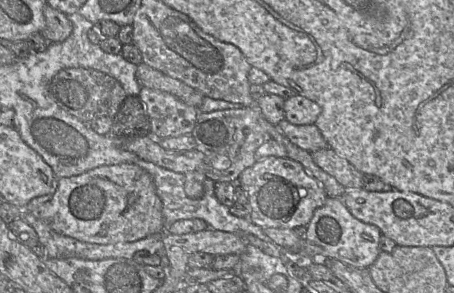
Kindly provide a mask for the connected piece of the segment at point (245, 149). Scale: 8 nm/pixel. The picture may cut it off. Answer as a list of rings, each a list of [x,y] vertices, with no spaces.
[[[257,103],[241,109],[198,112],[191,136],[196,142],[195,150],[204,155],[207,178],[214,182],[237,183],[240,174],[256,162],[256,150],[271,140],[260,125],[261,117],[263,115]]]

